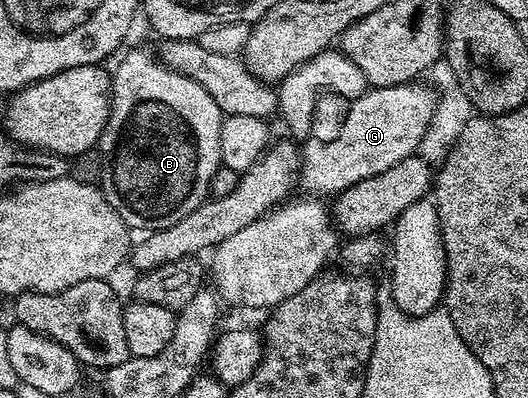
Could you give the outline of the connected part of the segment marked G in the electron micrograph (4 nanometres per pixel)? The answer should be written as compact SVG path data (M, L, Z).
M421 84L366 88L360 97L348 102L349 110L337 129L318 128L310 132L300 146L300 188L305 188L309 195L336 195L414 156L435 115L438 102L438 94L428 84Z

